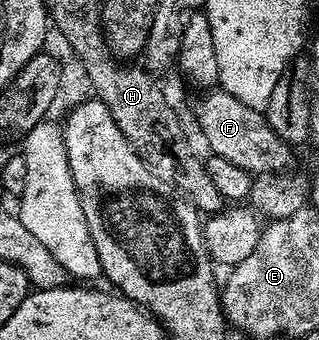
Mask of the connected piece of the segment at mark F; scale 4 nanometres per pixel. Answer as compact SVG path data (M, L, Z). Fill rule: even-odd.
M209 89L197 103L197 123L201 126L201 135L212 154L227 157L231 165L239 165L250 175L263 173L285 173L290 170L294 148L271 129L264 114L251 105L243 105L239 97L223 89Z

